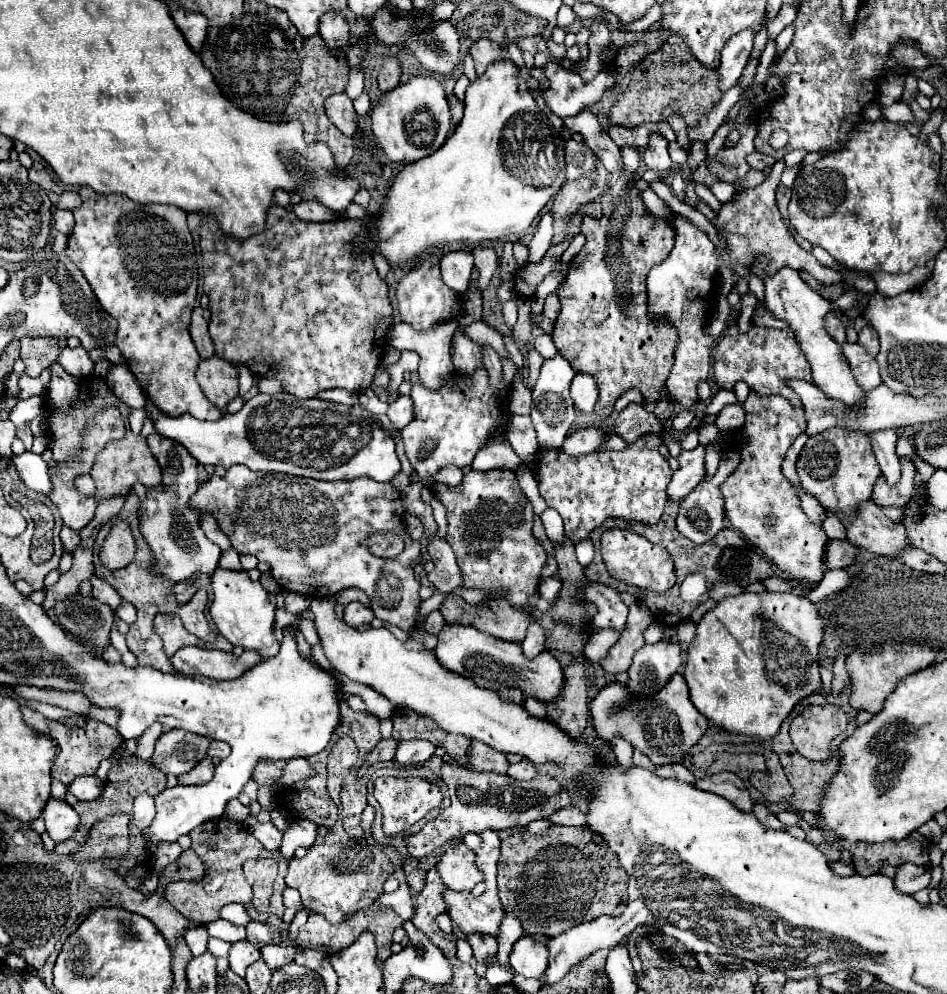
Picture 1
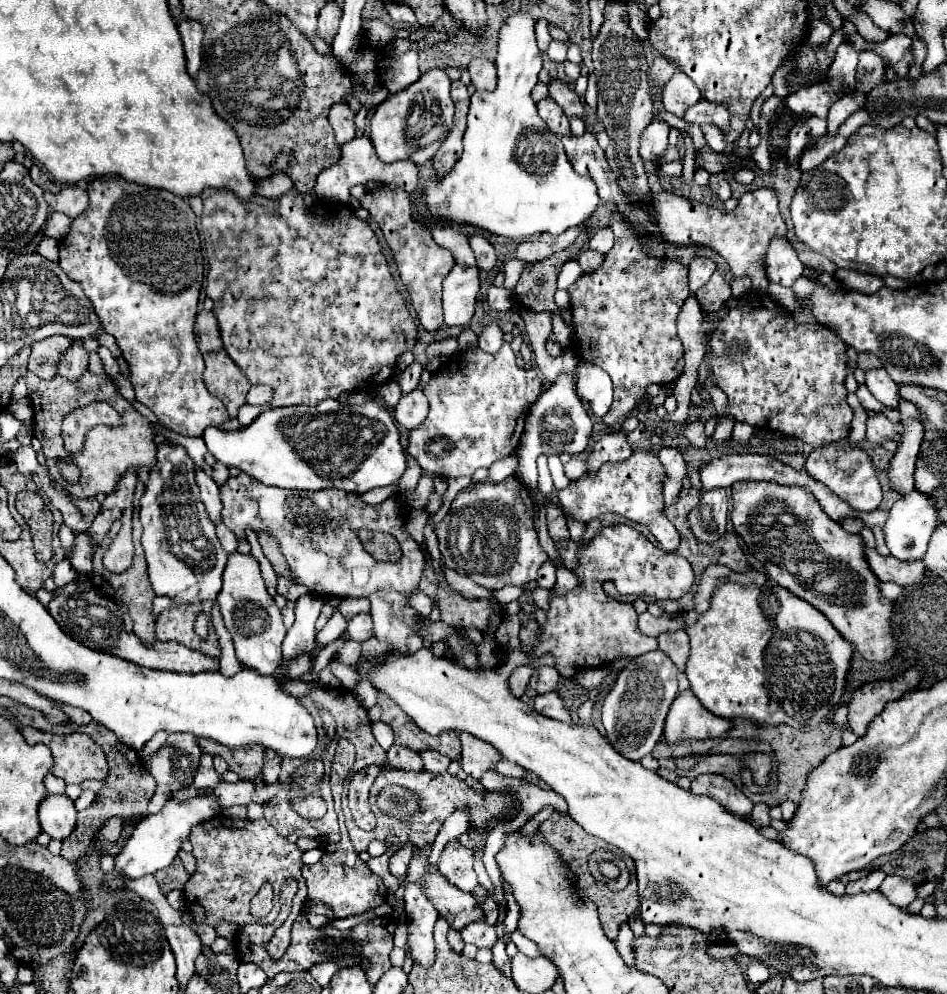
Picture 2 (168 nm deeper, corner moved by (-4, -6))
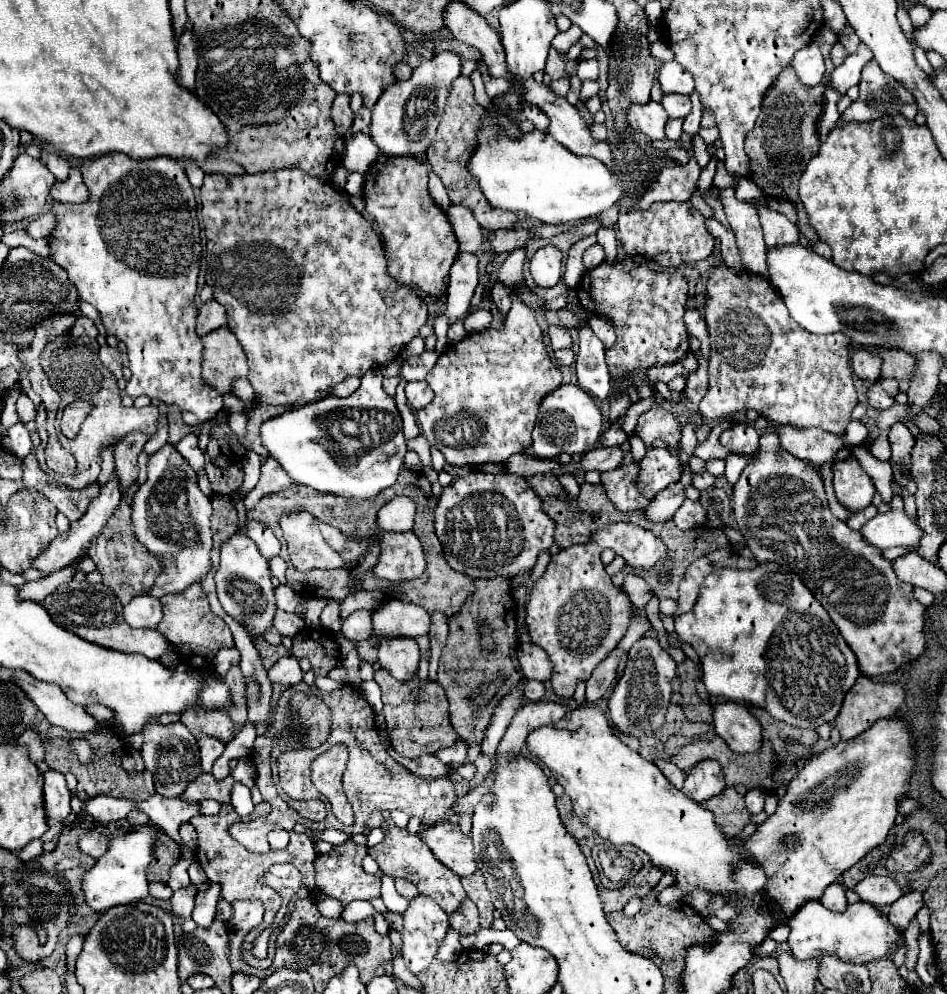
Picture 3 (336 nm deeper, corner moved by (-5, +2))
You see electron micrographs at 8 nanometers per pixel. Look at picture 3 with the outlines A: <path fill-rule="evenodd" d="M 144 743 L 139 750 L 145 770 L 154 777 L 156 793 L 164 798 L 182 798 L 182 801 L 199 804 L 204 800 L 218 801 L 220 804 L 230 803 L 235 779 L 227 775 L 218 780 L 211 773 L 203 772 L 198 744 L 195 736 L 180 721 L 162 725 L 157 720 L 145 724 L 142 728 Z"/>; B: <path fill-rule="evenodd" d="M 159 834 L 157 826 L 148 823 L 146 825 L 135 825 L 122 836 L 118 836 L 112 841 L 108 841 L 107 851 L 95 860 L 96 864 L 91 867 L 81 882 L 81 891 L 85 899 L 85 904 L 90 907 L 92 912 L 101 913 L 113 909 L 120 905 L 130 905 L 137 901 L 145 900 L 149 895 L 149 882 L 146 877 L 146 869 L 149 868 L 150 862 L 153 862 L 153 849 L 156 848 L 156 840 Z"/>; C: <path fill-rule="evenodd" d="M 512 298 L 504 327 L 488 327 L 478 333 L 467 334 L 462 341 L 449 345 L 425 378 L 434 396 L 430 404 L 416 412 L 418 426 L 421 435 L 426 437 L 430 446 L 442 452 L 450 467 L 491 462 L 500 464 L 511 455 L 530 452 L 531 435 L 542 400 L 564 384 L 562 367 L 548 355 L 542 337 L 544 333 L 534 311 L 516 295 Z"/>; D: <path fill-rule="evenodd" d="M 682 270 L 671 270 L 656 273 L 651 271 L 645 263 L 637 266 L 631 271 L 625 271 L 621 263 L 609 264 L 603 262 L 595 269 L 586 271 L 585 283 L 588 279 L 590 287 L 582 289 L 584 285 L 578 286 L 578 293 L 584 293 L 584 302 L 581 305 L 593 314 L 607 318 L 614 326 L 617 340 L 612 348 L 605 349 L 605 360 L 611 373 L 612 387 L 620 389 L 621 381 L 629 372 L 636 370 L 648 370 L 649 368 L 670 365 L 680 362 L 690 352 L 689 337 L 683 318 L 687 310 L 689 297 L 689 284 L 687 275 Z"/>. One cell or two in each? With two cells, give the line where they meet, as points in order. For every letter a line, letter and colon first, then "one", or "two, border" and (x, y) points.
A: two, border (203, 772), (185, 788), (181, 793), (181, 797)
B: one
C: one
D: one

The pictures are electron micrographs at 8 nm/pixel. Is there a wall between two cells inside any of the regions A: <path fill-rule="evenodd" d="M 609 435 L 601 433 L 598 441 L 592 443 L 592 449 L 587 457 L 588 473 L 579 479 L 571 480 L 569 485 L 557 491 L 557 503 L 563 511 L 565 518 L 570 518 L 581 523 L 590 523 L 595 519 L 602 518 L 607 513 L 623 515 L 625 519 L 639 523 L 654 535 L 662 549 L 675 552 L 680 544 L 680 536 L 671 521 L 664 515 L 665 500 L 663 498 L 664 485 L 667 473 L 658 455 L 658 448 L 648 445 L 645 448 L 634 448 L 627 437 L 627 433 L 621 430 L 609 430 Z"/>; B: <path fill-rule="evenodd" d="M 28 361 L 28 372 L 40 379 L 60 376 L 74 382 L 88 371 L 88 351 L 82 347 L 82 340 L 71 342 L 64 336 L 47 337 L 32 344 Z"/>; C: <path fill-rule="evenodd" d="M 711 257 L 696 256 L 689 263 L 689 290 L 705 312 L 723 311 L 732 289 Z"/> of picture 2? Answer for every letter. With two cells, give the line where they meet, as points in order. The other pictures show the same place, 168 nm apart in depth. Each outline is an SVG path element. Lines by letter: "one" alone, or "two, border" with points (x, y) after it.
A: two, border (633, 451), (624, 460), (607, 461), (595, 472), (588, 473)
B: two, border (72, 342), (57, 361), (56, 375)
C: two, border (716, 268), (710, 274), (708, 281), (692, 294)

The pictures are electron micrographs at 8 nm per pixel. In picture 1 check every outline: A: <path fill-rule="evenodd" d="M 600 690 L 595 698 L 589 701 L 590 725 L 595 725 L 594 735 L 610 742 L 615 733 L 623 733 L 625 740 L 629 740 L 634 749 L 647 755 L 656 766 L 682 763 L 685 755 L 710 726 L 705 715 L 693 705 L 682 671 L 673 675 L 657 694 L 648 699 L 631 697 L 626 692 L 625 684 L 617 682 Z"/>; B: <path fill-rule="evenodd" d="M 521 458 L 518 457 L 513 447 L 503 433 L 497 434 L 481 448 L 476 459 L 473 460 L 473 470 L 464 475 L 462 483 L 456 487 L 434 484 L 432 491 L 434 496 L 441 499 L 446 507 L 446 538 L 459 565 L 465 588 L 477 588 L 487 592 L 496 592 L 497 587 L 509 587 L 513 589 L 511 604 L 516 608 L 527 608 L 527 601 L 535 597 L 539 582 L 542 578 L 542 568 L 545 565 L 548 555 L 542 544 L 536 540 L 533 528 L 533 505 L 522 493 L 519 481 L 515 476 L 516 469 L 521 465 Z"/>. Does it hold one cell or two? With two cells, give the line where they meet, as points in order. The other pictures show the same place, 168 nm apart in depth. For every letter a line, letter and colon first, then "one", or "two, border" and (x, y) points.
A: one
B: two, border (473, 470), (484, 471), (493, 468), (504, 468), (514, 471)

